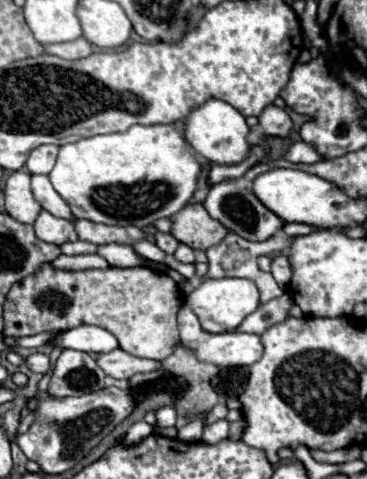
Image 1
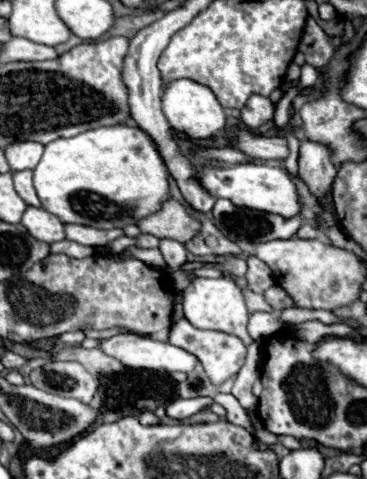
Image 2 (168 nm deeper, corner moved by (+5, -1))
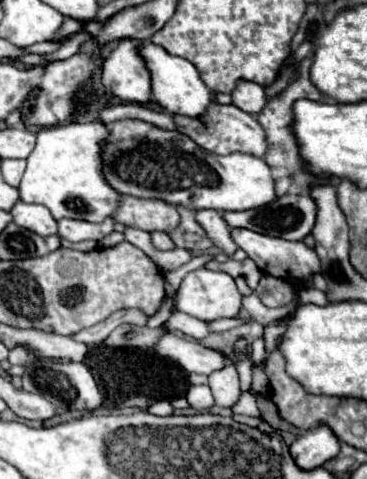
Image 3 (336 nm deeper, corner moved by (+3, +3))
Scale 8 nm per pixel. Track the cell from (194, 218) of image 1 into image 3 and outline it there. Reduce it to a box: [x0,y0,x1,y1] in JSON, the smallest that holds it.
[112,196,178,232]

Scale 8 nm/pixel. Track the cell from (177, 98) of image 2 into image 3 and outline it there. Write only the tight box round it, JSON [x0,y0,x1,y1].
[138,42,212,116]

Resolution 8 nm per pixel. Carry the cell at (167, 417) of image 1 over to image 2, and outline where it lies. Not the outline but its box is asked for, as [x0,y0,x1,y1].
[166,398,212,420]

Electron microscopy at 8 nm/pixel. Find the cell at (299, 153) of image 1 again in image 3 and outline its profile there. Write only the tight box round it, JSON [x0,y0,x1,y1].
[174,100,266,156]

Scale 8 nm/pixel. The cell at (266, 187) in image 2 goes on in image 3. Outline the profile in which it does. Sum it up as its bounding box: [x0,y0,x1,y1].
[102,120,276,210]

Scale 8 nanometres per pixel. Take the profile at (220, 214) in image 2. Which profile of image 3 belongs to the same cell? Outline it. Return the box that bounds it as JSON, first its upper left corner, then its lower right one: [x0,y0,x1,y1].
[224,194,318,240]

